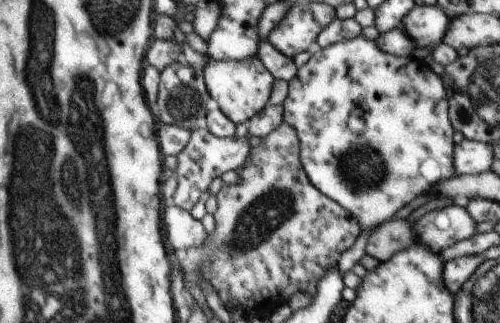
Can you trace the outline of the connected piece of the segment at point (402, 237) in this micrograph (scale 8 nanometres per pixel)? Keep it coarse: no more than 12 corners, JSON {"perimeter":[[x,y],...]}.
{"perimeter":[[385,220],[370,233],[366,254],[380,263],[414,244],[416,224]]}

